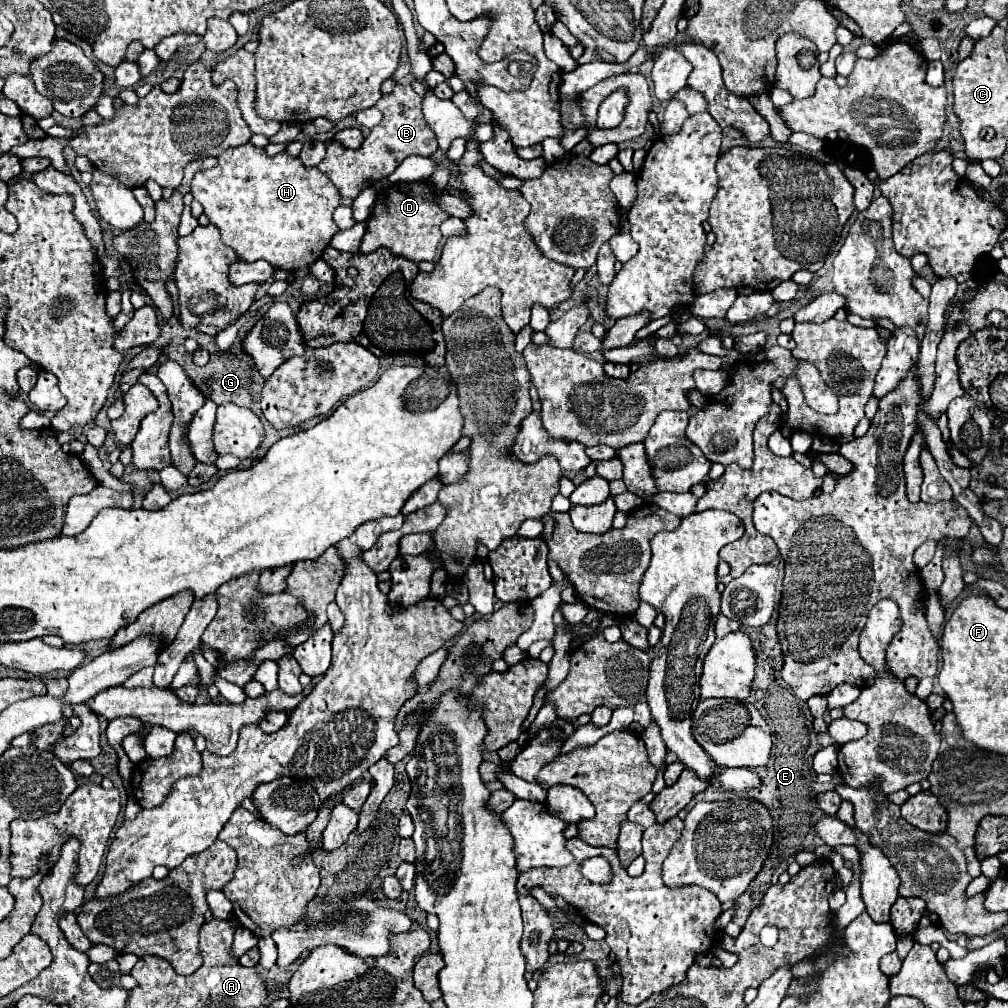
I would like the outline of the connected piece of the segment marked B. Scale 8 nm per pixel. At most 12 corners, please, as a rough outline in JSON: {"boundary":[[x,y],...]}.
{"boundary":[[412,85],[376,103],[384,115],[360,149],[326,145],[318,169],[342,197],[388,177],[436,135]]}

